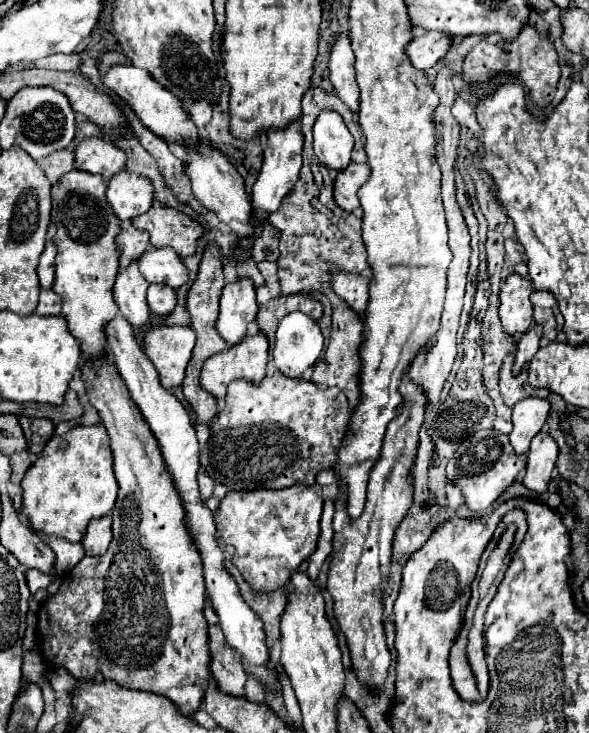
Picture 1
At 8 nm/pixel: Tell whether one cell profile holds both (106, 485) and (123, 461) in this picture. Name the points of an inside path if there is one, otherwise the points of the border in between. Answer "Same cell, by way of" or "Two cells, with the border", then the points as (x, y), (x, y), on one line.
Two cells, with the border (85, 555), (101, 556), (108, 551), (112, 541), (111, 511), (114, 509), (119, 490), (113, 469), (110, 439), (107, 430), (101, 423)

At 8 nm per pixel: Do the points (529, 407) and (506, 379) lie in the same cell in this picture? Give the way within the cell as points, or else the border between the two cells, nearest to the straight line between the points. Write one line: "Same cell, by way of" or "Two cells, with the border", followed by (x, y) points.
Two cells, with the border (511, 407), (514, 407), (516, 402), (528, 396), (547, 399)

